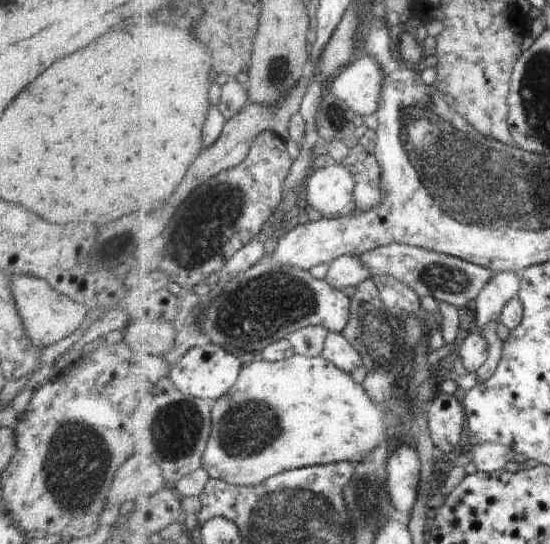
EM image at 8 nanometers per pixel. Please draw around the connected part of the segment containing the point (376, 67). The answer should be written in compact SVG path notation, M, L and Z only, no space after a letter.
M362 53L335 82L328 85L328 91L347 102L355 114L376 115L383 98L385 78L387 74L379 60Z

